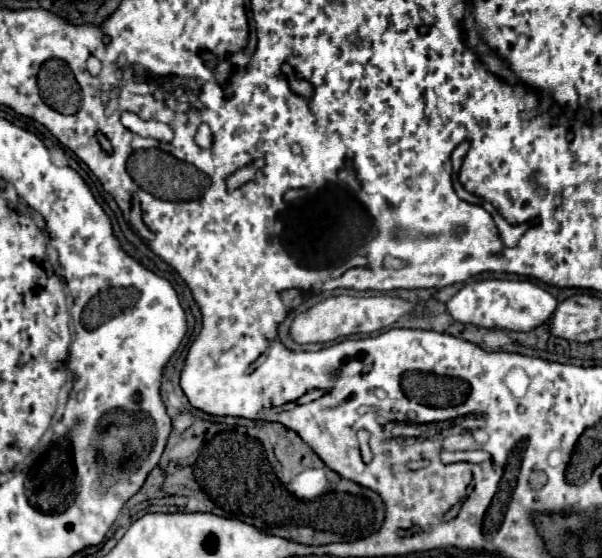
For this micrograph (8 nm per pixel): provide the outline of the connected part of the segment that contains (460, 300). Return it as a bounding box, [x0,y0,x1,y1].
[446,280,558,332]

